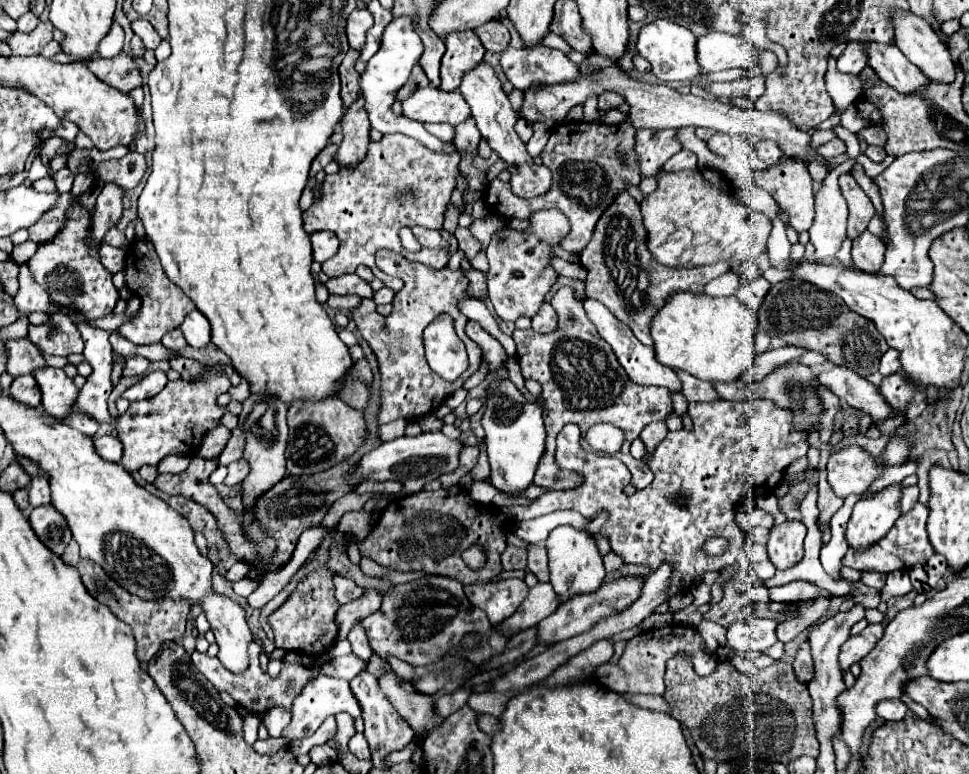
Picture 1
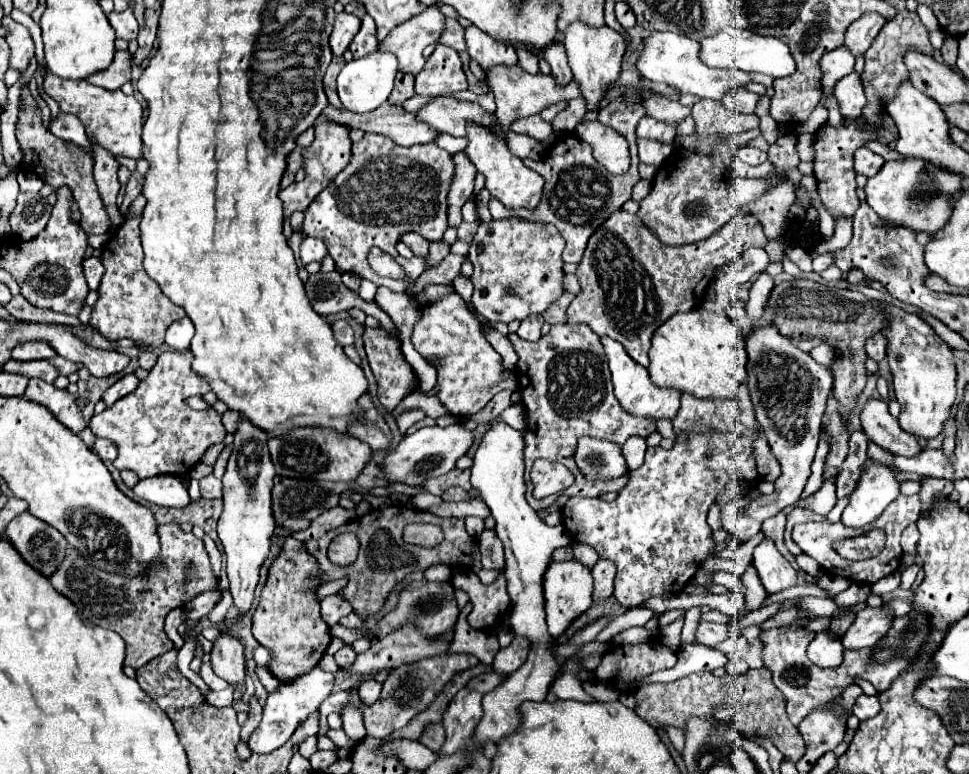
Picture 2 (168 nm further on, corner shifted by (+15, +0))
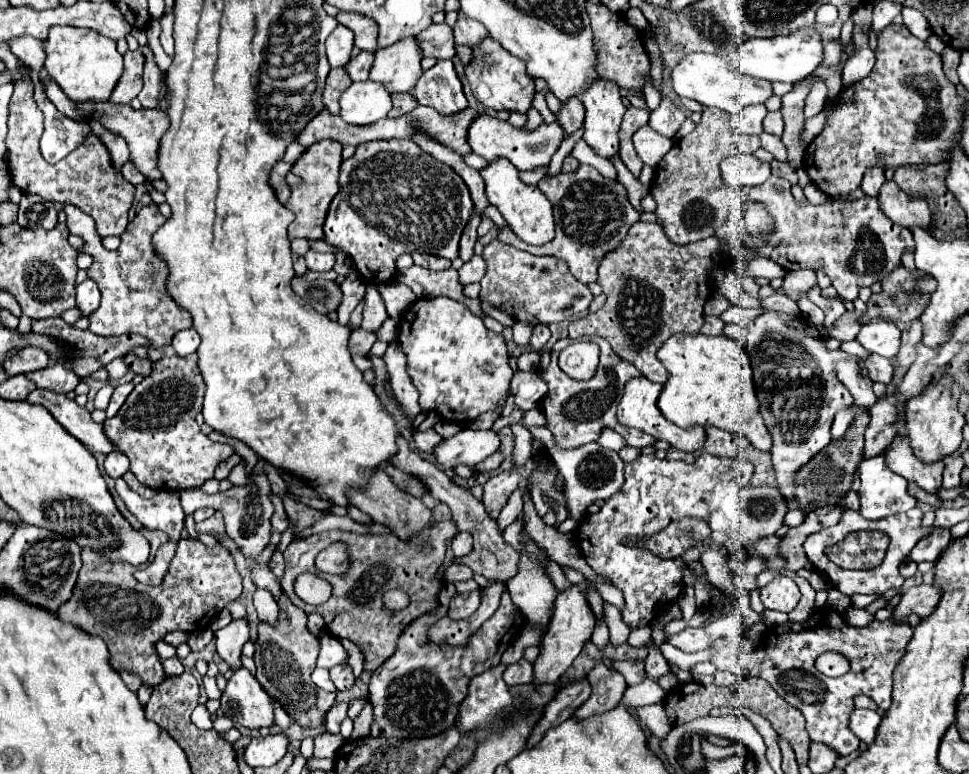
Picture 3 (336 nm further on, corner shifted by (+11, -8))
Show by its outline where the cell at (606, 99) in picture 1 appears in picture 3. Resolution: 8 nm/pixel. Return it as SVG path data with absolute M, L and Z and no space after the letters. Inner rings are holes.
M480 115L474 119L468 131L468 143L474 153L482 155L488 161L496 159L508 159L518 171L532 171L536 167L546 167L552 159L552 155L558 151L560 143L564 139L564 131L558 127L558 123L542 123L540 127L526 131L526 129L516 129L508 121L500 121L488 115Z

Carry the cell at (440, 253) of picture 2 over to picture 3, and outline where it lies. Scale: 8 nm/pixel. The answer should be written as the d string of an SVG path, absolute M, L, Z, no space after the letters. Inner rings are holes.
M412 265L408 269L398 271L396 279L404 285L408 285L420 299L424 297L440 297L446 295L450 299L462 301L474 315L480 315L484 319L484 325L494 331L494 333L502 333L504 325L498 323L496 319L488 317L482 313L480 309L480 301L478 299L468 299L462 293L462 285L458 281L458 271L456 269L448 269L448 271L430 271L430 269L422 269L418 265Z

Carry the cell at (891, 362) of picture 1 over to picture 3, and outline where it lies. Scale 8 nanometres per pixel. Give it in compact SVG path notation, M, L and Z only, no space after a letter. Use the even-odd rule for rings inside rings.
M874 317L862 325L856 339L870 353L878 353L886 359L892 359L892 357L896 357L898 347L900 347L900 329L888 319Z

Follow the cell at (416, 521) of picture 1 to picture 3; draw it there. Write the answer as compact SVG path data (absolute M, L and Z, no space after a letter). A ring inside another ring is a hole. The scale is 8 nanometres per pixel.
M438 521L432 529L424 531L418 545L424 545L426 541L432 541L432 547L424 551L422 547L414 545L410 547L408 543L400 541L396 535L356 535L348 531L326 531L320 535L310 535L306 539L292 541L288 549L284 551L286 559L286 569L280 579L284 595L300 607L304 613L320 613L324 617L326 629L336 637L336 639L350 639L362 649L364 655L364 671L372 673L376 671L396 649L396 639L400 631L416 617L428 613L434 609L434 600L443 587L443 582L437 580L437 573L444 561L446 553L446 541L458 533L454 521ZM342 541L346 545L346 555L350 561L350 569L344 575L328 575L328 573L318 573L322 575L330 585L332 585L332 597L324 605L308 605L304 601L298 601L294 593L294 579L300 573L314 573L314 557L326 549L330 543ZM428 585L430 585L430 599L428 599ZM390 589L404 589L410 595L410 605L396 613L388 615L382 609L382 595Z

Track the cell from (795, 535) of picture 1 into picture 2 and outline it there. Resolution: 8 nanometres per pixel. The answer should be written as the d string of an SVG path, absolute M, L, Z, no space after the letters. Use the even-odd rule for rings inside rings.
M764 539L754 547L752 565L758 571L758 577L768 593L776 593L796 585L796 571L788 559L776 549L772 539Z

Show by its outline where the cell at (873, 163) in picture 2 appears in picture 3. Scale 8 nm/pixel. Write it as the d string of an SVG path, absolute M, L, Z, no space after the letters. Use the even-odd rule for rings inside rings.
M872 167L872 169L866 171L860 189L862 189L868 197L878 197L880 187L882 187L884 181L886 181L886 179L884 179L884 169L880 169L880 167Z

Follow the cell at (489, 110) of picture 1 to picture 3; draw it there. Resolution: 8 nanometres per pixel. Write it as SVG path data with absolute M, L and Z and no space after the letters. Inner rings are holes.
M500 159L496 163L490 163L486 169L480 171L480 175L486 181L486 195L488 201L504 215L510 229L526 243L530 245L544 245L554 239L554 215L552 215L552 203L546 199L546 195L538 187L524 185L518 177L516 167L508 163L506 159Z

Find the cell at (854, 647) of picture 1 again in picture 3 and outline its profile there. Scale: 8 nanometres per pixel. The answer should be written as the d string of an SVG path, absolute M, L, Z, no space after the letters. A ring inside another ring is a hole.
M916 585L912 589L908 589L902 595L900 605L894 609L892 619L894 621L902 621L902 617L910 615L910 613L918 613L920 617L928 617L932 615L932 611L936 609L936 603L940 601L940 589L934 585Z

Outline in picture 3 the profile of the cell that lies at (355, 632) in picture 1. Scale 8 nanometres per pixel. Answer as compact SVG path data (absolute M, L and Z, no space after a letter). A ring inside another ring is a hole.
M346 663L332 667L332 669L330 669L330 677L332 677L334 685L336 685L336 691L346 691L346 689L350 689L350 687L354 685L352 669L350 669Z

